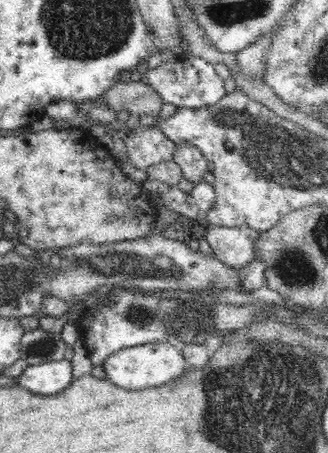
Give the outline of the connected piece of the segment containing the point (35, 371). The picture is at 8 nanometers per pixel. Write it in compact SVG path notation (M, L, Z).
M61 359L41 365L27 365L18 379L18 385L34 394L55 395L73 383L73 364L71 360Z

